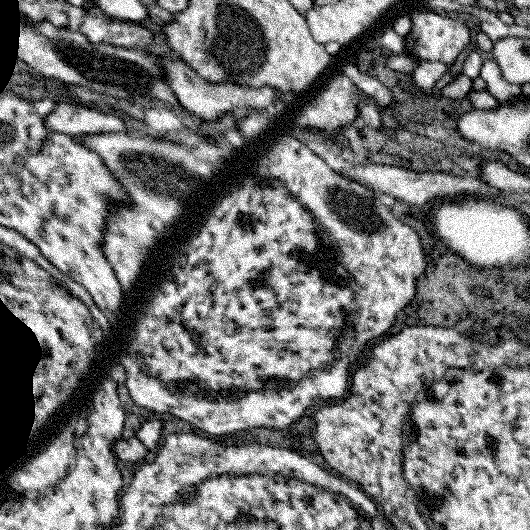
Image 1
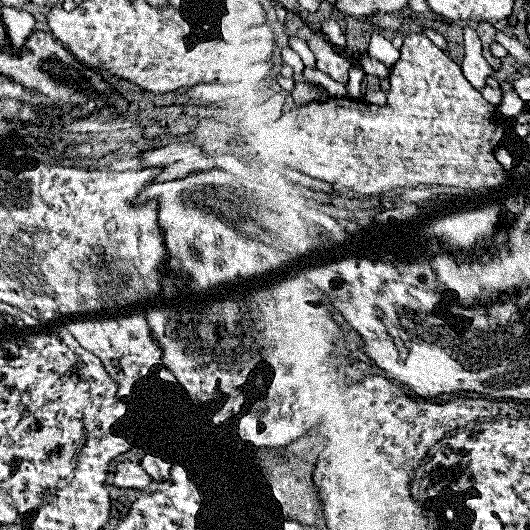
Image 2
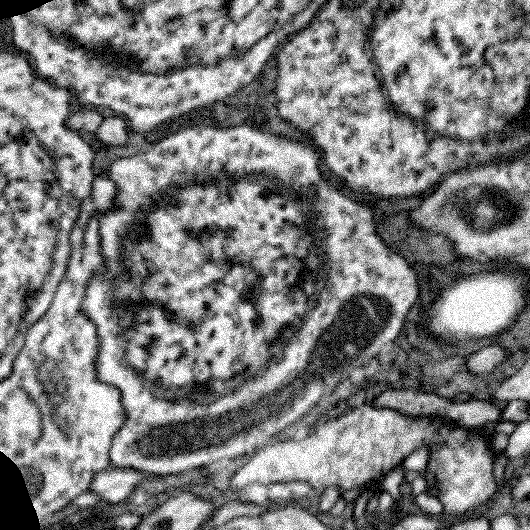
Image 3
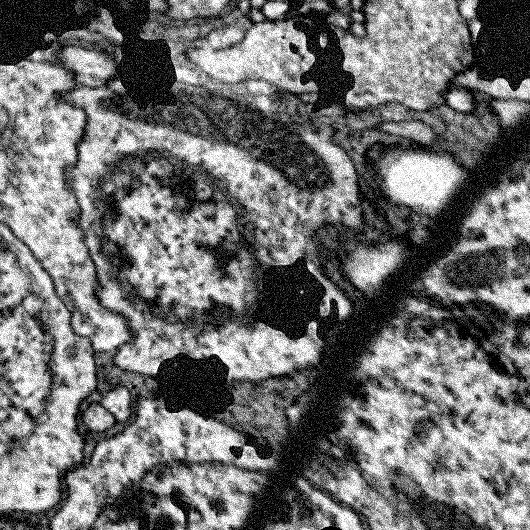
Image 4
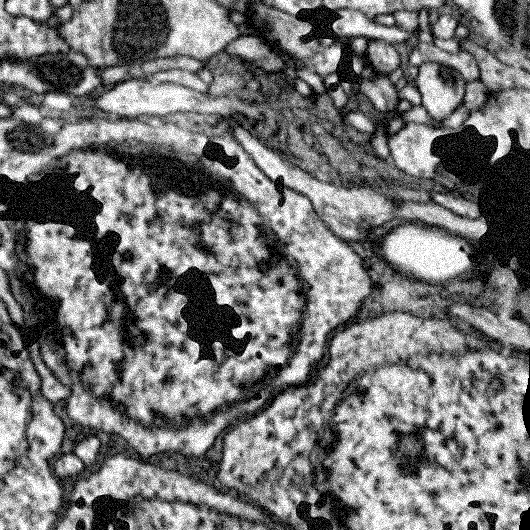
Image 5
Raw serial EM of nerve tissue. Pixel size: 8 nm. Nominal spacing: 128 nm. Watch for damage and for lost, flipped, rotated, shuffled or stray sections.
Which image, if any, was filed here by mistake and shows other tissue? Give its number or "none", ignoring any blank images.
none

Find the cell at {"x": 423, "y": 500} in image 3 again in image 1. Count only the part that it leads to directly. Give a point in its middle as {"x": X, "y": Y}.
{"x": 403, "y": 25}

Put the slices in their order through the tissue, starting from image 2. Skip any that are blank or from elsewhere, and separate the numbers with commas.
2, 4, 3, 1, 5

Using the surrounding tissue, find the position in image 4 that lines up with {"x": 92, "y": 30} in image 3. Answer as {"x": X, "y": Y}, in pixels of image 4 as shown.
{"x": 124, "y": 517}

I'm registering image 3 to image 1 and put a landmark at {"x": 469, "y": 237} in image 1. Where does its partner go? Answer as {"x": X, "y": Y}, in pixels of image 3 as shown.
{"x": 476, "y": 297}

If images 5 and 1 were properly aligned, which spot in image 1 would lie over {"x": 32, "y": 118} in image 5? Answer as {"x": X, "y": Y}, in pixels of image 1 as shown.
{"x": 125, "y": 136}

